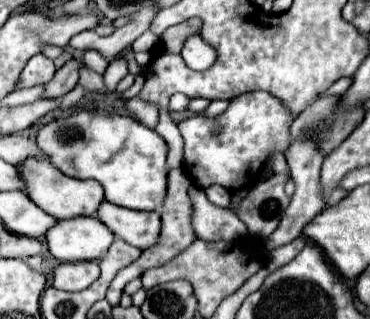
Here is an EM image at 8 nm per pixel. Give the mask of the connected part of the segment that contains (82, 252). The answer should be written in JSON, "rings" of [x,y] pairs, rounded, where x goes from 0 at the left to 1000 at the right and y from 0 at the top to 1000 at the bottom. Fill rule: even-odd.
{"rings":[[[259,677],[162,690],[124,727],[130,784],[162,821],[276,809],[314,740]]]}

